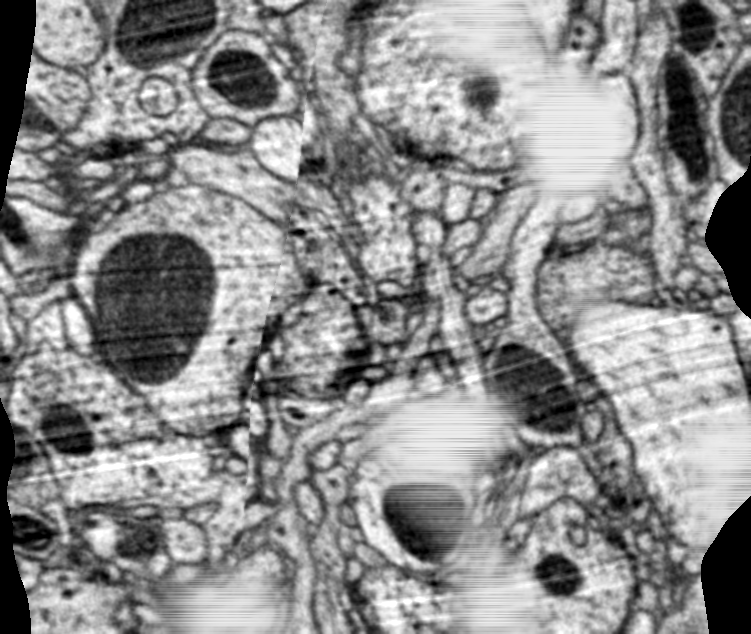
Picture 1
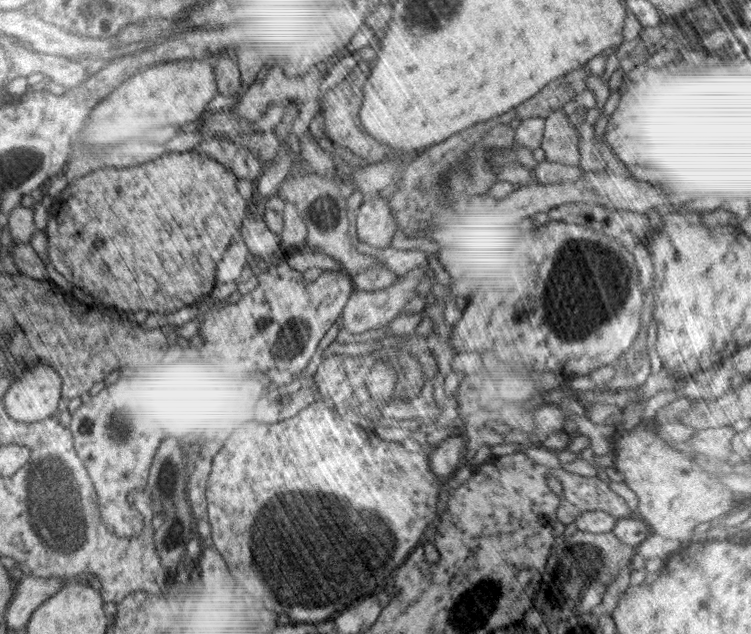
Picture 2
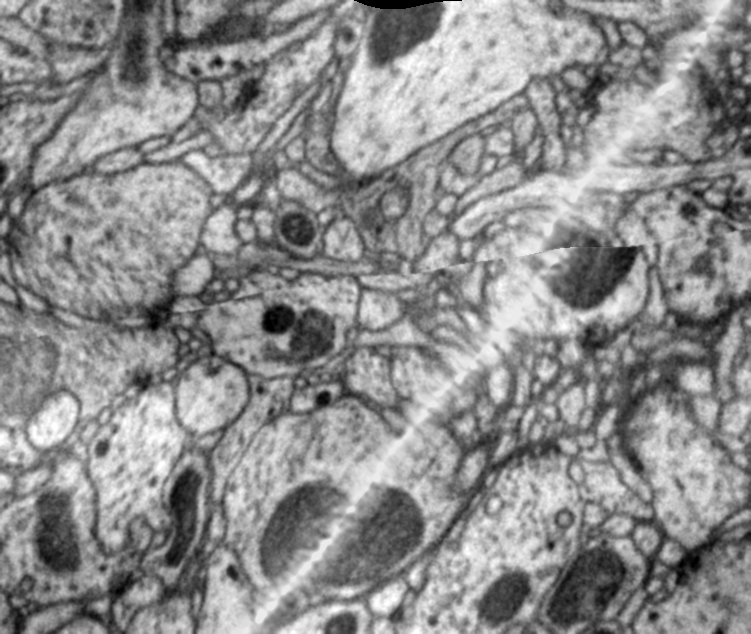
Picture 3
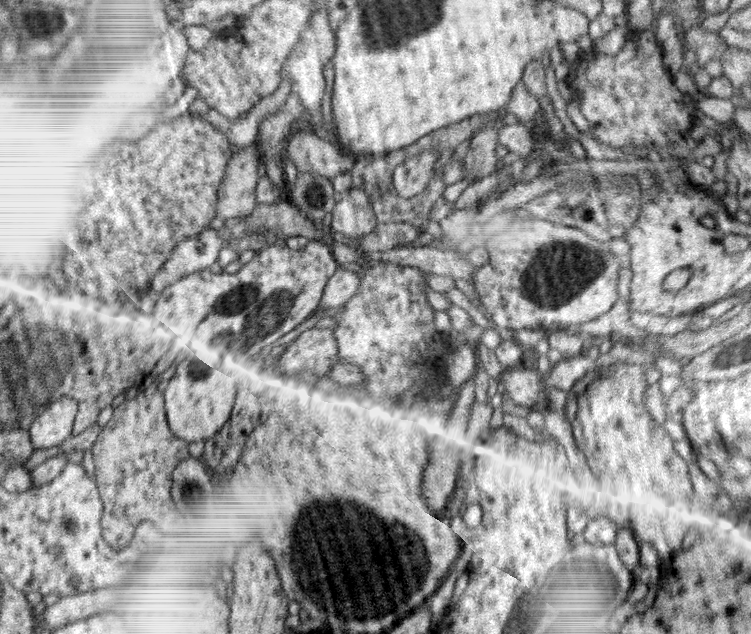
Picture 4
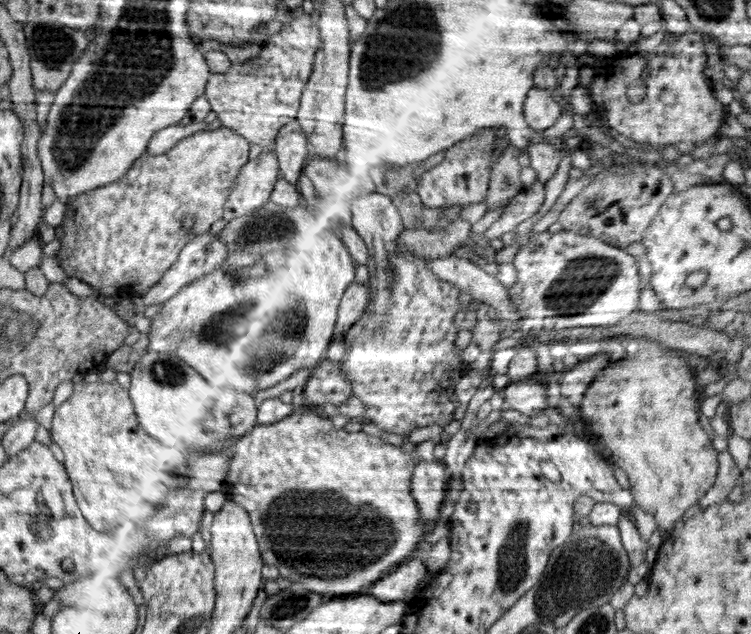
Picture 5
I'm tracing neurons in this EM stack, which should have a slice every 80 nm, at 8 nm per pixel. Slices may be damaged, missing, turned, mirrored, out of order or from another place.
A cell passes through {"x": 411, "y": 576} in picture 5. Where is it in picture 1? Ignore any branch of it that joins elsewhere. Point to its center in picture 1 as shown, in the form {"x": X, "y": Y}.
{"x": 78, "y": 331}

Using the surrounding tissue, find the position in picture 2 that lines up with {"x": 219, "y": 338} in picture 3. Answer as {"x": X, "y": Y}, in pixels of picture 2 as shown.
{"x": 198, "y": 340}

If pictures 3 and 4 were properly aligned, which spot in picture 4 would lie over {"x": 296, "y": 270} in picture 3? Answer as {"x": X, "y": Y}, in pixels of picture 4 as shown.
{"x": 308, "y": 239}

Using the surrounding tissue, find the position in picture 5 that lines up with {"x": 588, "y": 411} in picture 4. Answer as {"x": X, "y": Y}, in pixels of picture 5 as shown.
{"x": 614, "y": 409}

